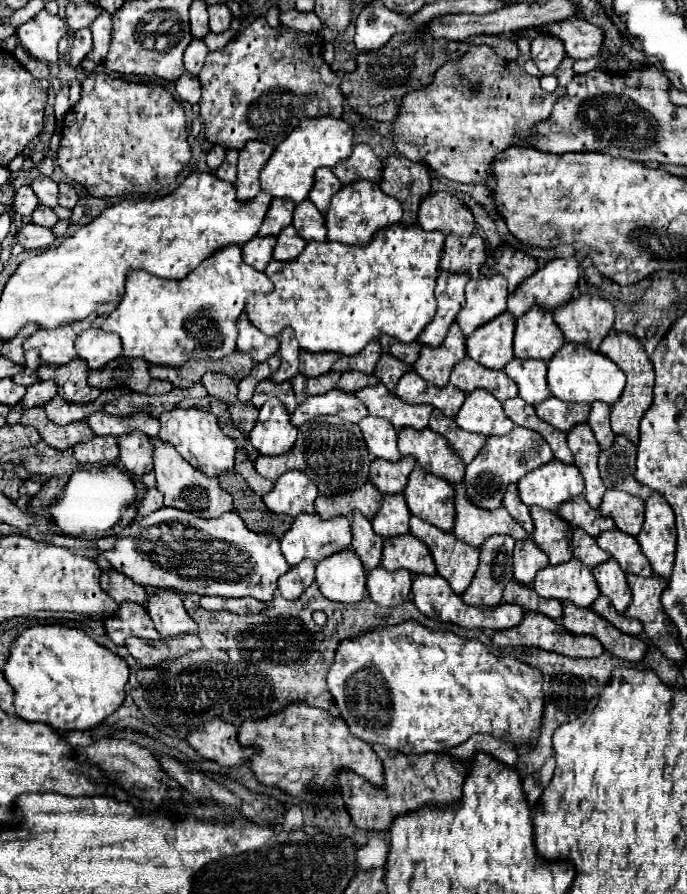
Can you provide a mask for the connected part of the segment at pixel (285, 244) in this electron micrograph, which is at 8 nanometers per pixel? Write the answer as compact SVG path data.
M292 225L284 227L276 239L276 249L274 249L274 259L276 261L292 261L296 259L304 247L306 247L306 241L300 239L300 235L296 233L296 229Z

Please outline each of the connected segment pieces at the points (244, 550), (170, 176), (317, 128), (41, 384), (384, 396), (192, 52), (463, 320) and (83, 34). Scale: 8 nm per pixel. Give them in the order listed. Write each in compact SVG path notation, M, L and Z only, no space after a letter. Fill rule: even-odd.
M162 507L138 523L130 525L130 537L116 539L114 547L102 551L102 557L116 569L130 577L134 583L156 589L174 589L198 595L216 597L254 597L258 601L272 601L276 593L276 581L284 575L290 565L284 561L280 543L276 537L264 537L252 533L236 511L224 513L216 521L200 521L194 513L184 513L180 509Z
M90 73L82 81L82 99L62 121L58 165L68 179L80 183L94 197L148 197L172 185L190 161L188 129L182 105L162 85L128 83L106 73Z
M334 117L320 119L304 119L300 125L276 147L272 161L264 165L260 173L262 191L272 197L292 199L294 203L302 203L308 199L308 193L314 185L314 171L318 167L336 167L346 161L352 153L352 129L346 121L336 121Z
M38 381L38 383L34 383L34 385L28 387L24 399L20 401L20 407L22 407L22 409L42 407L42 405L46 405L54 395L56 395L56 383L54 383L54 381Z
M384 385L368 387L356 393L356 397L366 405L368 413L374 417L388 419L396 429L412 427L412 429L426 429L432 409L428 405L404 405L402 401L396 401L396 395L388 393Z
M192 41L188 45L188 49L184 51L184 69L190 75L198 75L198 71L204 65L204 59L208 55L208 49L204 45L204 41Z
M490 277L484 281L468 281L466 285L466 305L456 317L464 337L470 337L478 327L492 321L500 313L506 311L508 299L508 283L504 277Z
M82 29L80 33L74 33L72 39L72 47L68 53L68 63L72 69L76 69L80 65L80 61L92 51L92 33L90 29Z

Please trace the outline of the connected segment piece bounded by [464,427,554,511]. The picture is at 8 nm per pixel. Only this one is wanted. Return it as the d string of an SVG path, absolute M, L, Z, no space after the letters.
M514 427L512 433L504 437L490 437L486 445L480 449L480 453L474 457L474 461L466 465L466 475L464 475L466 495L476 507L494 511L502 507L502 499L510 483L518 483L526 473L550 463L552 459L554 457L552 451L548 449L548 443L530 429Z

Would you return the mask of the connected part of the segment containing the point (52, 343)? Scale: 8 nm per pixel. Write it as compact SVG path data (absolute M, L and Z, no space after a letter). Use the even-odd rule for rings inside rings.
M80 321L76 325L66 325L64 329L54 329L54 331L38 329L32 337L28 337L24 341L24 351L36 349L40 353L42 363L66 365L72 359L76 359L74 339L82 331L84 331L84 327L82 327Z

